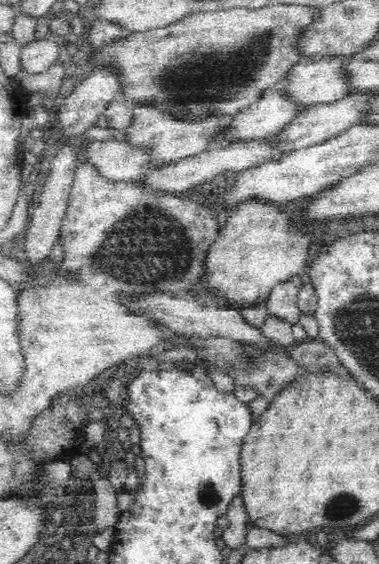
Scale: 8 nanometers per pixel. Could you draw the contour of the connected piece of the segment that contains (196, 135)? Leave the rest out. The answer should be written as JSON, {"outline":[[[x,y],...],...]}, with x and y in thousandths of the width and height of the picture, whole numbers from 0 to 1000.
{"outline":[[[367,184],[348,188],[343,218],[330,225],[330,252],[383,268],[396,280],[398,298],[414,300],[546,266],[551,243],[562,243],[562,236],[573,236],[588,223],[578,220],[578,206],[562,206],[538,218],[499,220],[488,213],[462,213],[456,206],[435,204],[435,199]]]}

